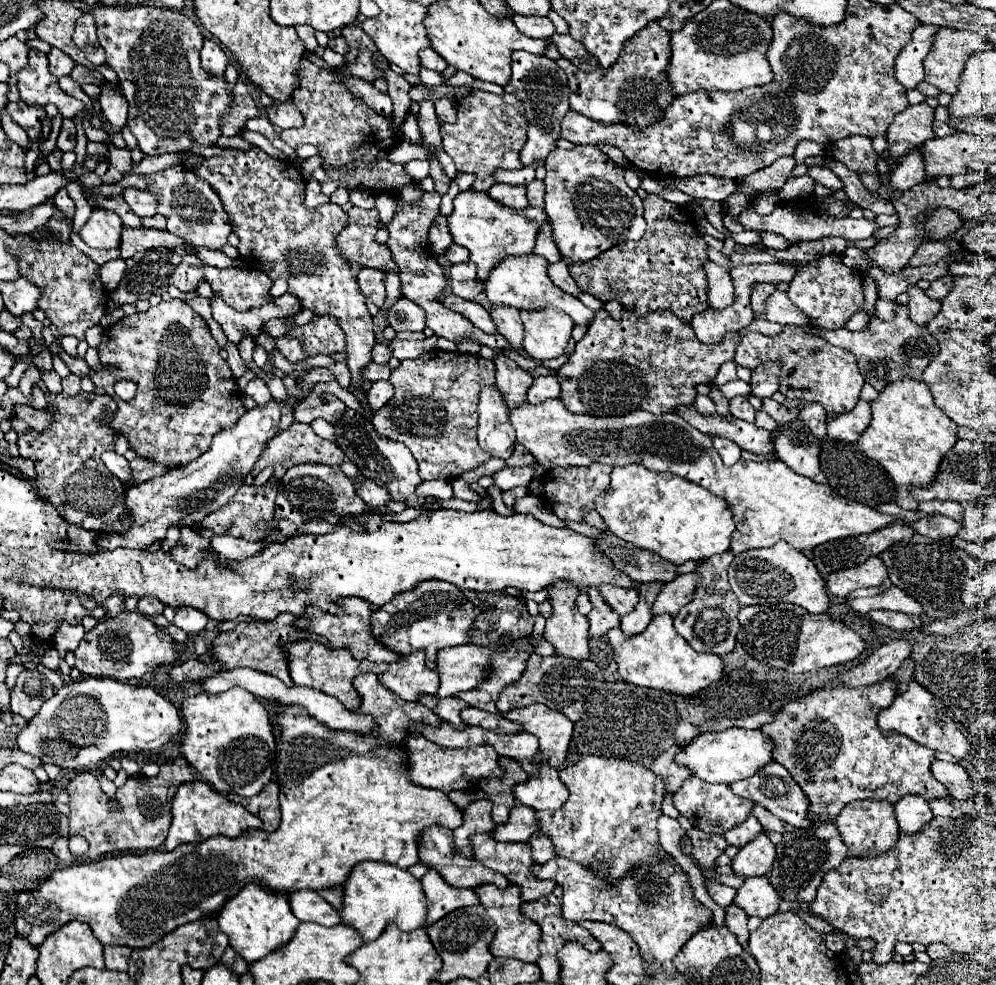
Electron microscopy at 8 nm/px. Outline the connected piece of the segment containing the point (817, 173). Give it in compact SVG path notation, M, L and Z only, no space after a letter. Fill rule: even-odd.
M812 166L812 168L808 170L808 176L814 178L814 180L818 180L818 182L822 182L822 184L824 184L826 188L830 188L832 192L844 188L842 180L840 180L830 168L826 168L826 166Z

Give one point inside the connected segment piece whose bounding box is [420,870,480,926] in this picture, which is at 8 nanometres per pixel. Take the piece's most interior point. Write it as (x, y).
(442, 899)

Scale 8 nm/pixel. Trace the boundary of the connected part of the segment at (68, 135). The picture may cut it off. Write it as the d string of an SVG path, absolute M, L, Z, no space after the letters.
M66 118L64 124L62 124L62 130L60 130L60 136L58 136L58 144L56 144L58 150L62 150L62 152L74 150L74 146L76 146L76 136L74 136L74 132L76 132L74 120Z

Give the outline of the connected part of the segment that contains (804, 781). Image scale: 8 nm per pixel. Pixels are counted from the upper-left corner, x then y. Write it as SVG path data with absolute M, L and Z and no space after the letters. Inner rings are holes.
M892 678L862 688L834 686L822 692L812 692L800 700L786 704L778 712L774 722L760 728L764 734L768 734L774 740L772 758L792 774L796 784L808 796L810 814L814 822L834 822L840 810L852 800L888 800L890 804L896 804L902 796L908 794L922 796L928 802L934 798L948 796L948 790L940 782L936 782L930 772L930 762L934 760L934 752L930 748L914 740L908 740L906 736L896 732L884 738L882 732L878 730L876 716L880 710L888 708L894 698L896 698L896 684Z

